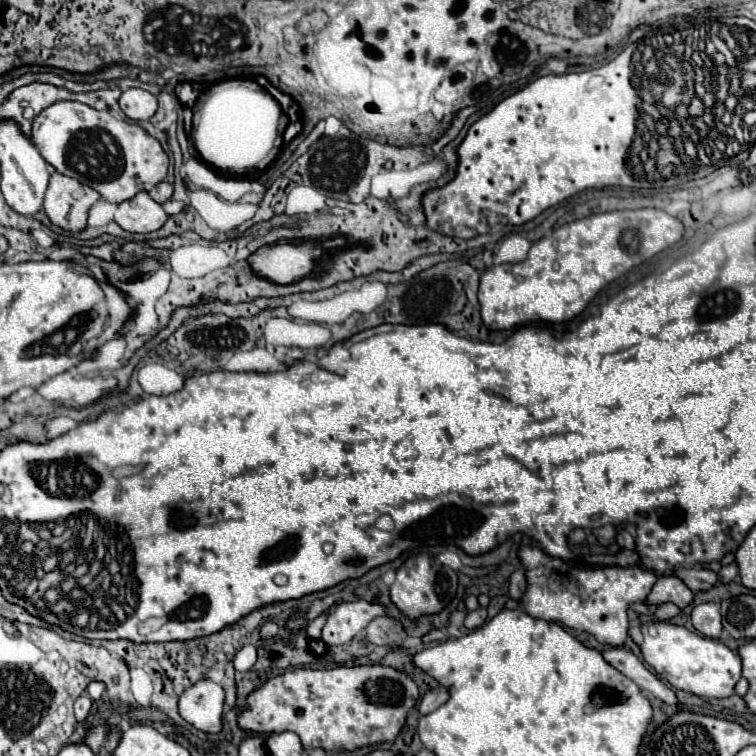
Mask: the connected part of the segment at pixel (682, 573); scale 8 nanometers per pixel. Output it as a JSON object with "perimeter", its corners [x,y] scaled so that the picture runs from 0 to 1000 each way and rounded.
{"perimeter":[[[899,751],[899,754],[889,754],[886,762],[897,762],[915,783],[929,783],[929,780],[939,780],[947,770],[950,762],[942,754],[921,754],[921,751]]]}

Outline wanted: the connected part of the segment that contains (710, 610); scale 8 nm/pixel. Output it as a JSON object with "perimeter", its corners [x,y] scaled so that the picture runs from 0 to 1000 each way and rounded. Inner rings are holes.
{"perimeter":[[[934,796],[934,799],[918,802],[915,825],[926,839],[931,839],[937,844],[952,844],[952,839],[955,839],[952,804],[944,796]]]}

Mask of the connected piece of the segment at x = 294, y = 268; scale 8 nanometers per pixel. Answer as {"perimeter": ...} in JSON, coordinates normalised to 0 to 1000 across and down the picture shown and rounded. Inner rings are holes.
{"perimeter":[[[373,320],[373,325],[357,325],[352,336],[336,336],[336,357],[362,368],[362,373],[389,373],[389,368],[415,357],[415,331]]]}

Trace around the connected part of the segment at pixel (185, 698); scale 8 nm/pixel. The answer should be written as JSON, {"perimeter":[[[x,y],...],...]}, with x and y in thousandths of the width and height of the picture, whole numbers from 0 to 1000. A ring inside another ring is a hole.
{"perimeter":[[[262,899],[246,910],[235,926],[238,947],[257,963],[272,971],[288,971],[294,966],[296,913],[291,905],[278,899]]]}

